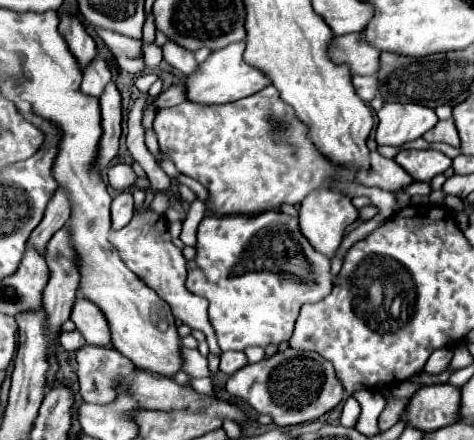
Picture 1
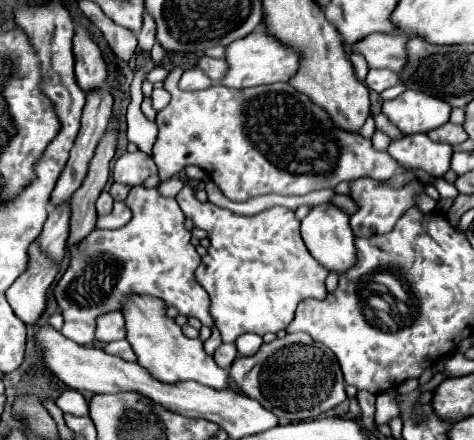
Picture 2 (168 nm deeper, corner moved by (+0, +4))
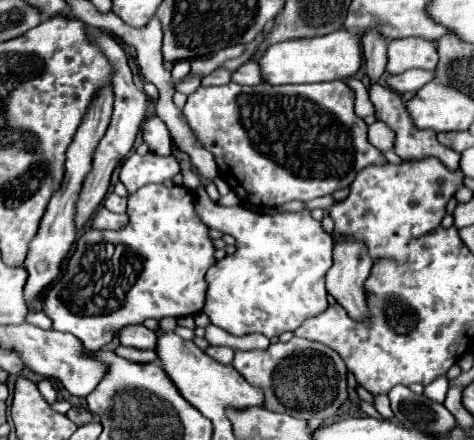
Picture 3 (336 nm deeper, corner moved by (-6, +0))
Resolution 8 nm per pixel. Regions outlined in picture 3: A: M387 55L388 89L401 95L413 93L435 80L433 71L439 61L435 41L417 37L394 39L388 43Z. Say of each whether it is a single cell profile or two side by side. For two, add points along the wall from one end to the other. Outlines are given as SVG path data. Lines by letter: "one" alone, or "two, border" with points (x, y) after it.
A: two, border (432, 71), (411, 68), (401, 73), (390, 75)

